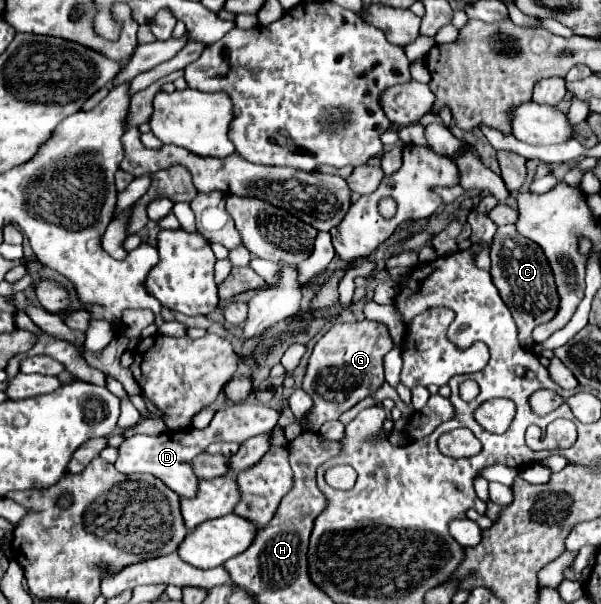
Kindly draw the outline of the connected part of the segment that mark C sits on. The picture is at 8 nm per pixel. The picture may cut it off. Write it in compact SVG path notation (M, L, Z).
M514 224L498 226L494 234L490 258L492 258L490 274L494 286L498 288L502 300L508 304L512 318L518 326L518 342L522 344L522 348L530 350L534 326L548 322L558 312L558 288L554 284L554 274L550 272L550 264L542 248L538 248L538 244L534 244L532 240L526 240L514 228Z

